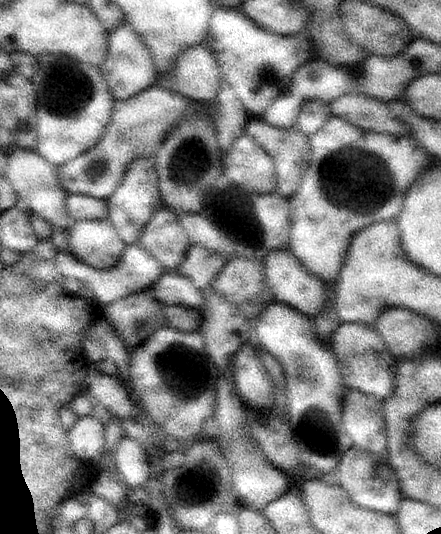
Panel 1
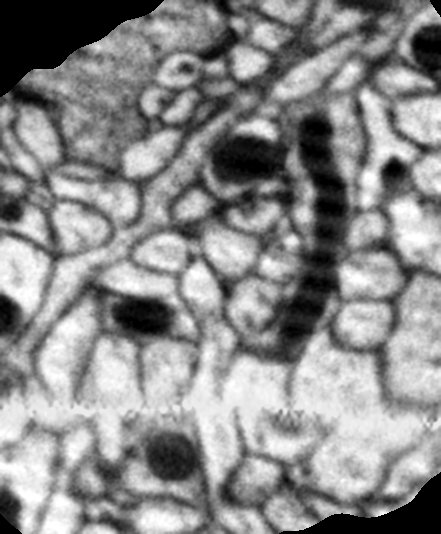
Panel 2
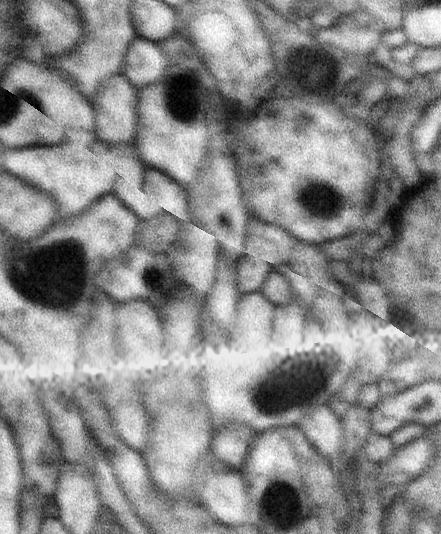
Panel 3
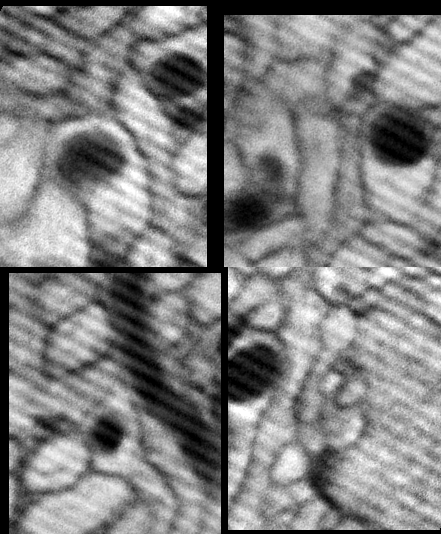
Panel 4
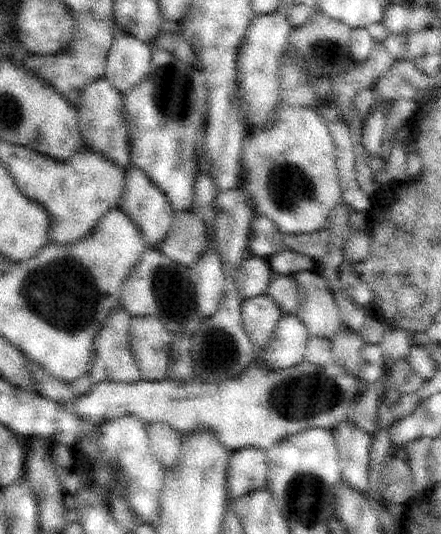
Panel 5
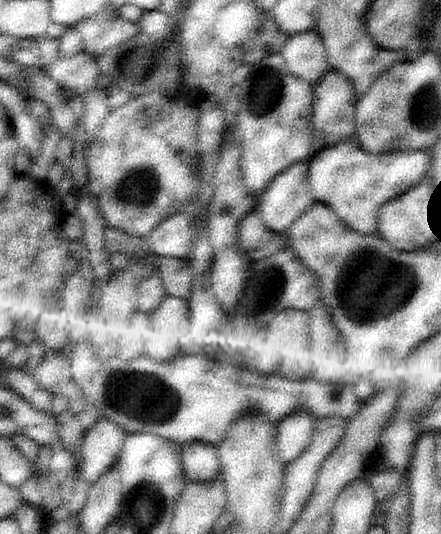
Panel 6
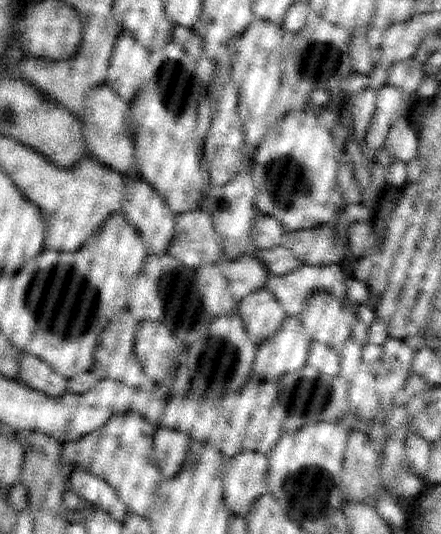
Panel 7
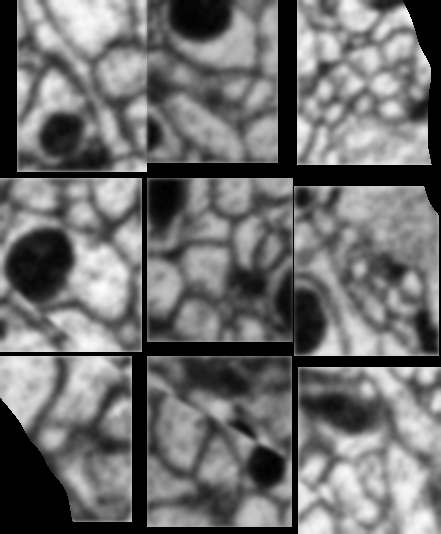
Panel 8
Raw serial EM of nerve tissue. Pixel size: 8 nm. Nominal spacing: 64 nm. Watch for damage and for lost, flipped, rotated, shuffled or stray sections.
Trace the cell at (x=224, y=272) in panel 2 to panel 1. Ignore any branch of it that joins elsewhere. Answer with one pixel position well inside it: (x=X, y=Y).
(x=243, y=279)

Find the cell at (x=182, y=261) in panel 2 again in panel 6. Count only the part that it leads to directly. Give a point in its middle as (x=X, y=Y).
(x=173, y=320)

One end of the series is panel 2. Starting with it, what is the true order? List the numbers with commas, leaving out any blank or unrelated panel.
2, 4, 8, 1, 7, 5, 6, 3

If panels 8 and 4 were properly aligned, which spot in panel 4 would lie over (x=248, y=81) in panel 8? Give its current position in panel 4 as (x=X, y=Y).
(x=381, y=217)

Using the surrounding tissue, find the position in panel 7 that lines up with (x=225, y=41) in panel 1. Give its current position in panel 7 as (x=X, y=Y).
(x=143, y=480)

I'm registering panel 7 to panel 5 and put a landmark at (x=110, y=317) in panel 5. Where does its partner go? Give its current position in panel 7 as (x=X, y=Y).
(x=110, y=317)

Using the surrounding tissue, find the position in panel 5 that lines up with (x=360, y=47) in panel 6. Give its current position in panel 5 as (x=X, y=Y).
(x=72, y=48)

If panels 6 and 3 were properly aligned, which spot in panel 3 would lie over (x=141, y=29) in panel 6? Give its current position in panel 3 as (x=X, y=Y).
(x=311, y=38)

